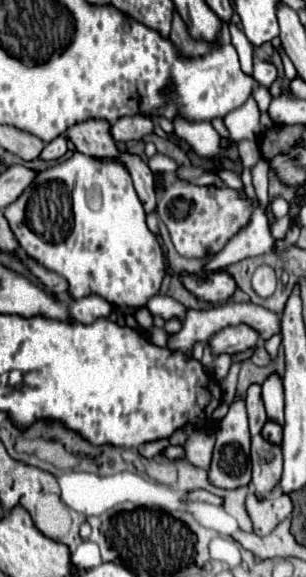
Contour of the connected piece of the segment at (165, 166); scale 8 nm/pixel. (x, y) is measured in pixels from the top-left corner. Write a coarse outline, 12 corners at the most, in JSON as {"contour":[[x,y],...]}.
{"contour":[[163,154],[149,158],[153,172],[175,172],[177,164]]}

